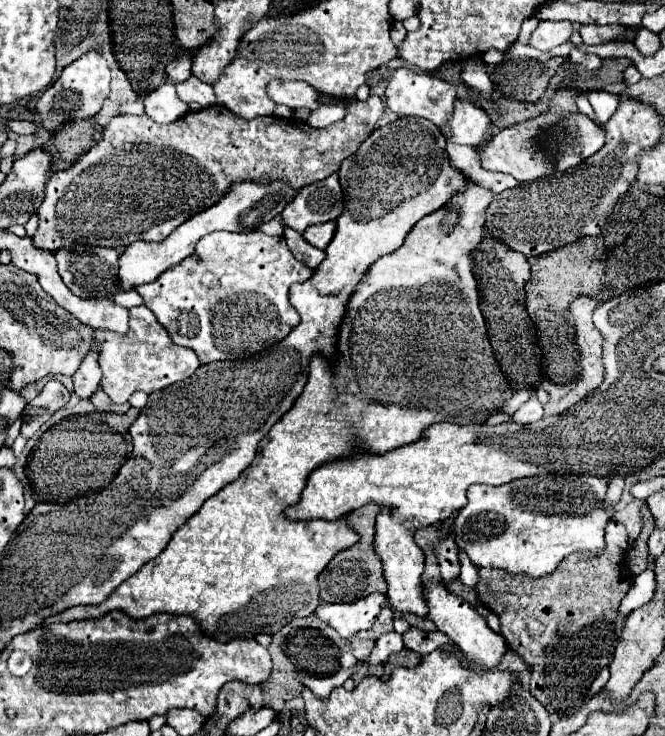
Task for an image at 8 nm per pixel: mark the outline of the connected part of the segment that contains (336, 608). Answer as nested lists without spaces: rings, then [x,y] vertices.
[[[361,598],[351,604],[319,604],[315,616],[327,622],[339,632],[341,638],[349,638],[361,630],[369,630],[383,606],[385,598]]]

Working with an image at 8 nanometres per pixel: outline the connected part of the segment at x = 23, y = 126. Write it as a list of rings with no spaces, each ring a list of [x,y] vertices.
[[[9,120],[7,128],[13,130],[15,134],[33,134],[35,132],[35,124],[33,122],[21,122],[21,120]]]

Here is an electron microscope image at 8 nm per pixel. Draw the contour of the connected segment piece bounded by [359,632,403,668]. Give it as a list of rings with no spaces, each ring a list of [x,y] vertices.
[[[389,632],[389,634],[383,634],[375,642],[375,648],[371,650],[371,654],[365,660],[359,662],[359,664],[367,666],[367,668],[377,666],[377,664],[385,664],[393,654],[397,654],[401,650],[403,650],[403,638],[401,638],[401,634]]]

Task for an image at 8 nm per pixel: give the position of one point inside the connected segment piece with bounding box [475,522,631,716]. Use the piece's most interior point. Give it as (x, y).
(565, 626)

